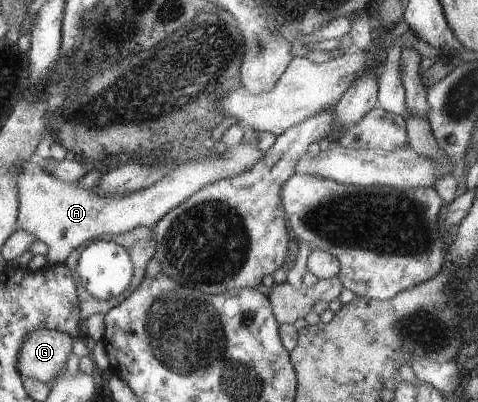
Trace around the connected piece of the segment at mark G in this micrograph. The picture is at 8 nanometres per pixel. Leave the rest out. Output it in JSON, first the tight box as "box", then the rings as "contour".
{"box":[19,329,74,384],"contour":[[[36,329],[28,334],[19,353],[23,378],[51,384],[65,372],[74,342],[69,334],[55,329]]]}

